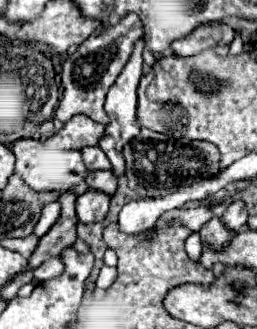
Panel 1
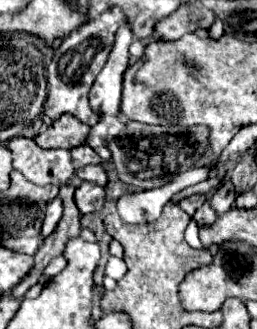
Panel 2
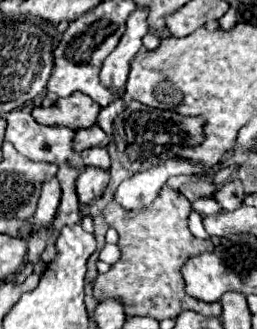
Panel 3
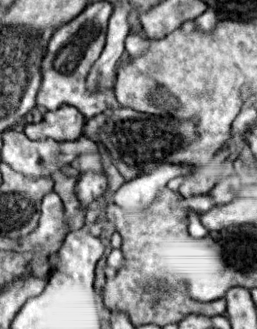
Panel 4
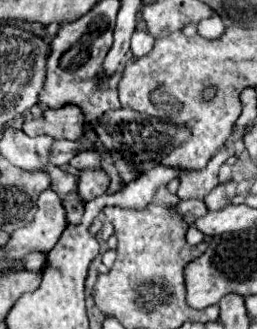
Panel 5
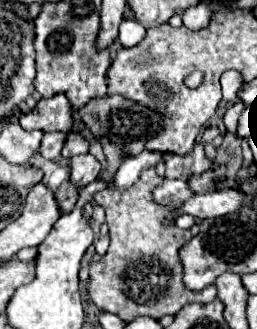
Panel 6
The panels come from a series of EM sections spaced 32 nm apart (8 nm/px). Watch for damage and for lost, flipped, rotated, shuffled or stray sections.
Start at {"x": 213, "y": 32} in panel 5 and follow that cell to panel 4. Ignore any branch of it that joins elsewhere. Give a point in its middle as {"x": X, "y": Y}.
{"x": 206, "y": 22}

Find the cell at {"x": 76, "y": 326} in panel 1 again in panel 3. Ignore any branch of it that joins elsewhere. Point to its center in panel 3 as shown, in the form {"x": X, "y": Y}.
{"x": 108, "y": 314}

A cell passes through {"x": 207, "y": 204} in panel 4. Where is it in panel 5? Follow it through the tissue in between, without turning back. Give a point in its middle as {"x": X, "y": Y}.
{"x": 191, "y": 209}

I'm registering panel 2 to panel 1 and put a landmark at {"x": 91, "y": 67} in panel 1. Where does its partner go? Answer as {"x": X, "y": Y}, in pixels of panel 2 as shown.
{"x": 74, "y": 65}

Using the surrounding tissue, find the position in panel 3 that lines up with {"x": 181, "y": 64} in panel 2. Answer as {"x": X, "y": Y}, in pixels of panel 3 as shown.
{"x": 189, "y": 56}

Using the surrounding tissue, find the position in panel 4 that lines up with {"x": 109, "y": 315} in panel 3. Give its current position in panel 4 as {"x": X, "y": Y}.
{"x": 119, "y": 324}

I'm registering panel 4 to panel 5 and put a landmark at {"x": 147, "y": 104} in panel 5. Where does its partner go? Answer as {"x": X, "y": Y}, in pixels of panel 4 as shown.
{"x": 148, "y": 105}

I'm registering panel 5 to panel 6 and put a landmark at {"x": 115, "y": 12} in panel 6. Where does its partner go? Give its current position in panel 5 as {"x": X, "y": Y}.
{"x": 128, "y": 26}

